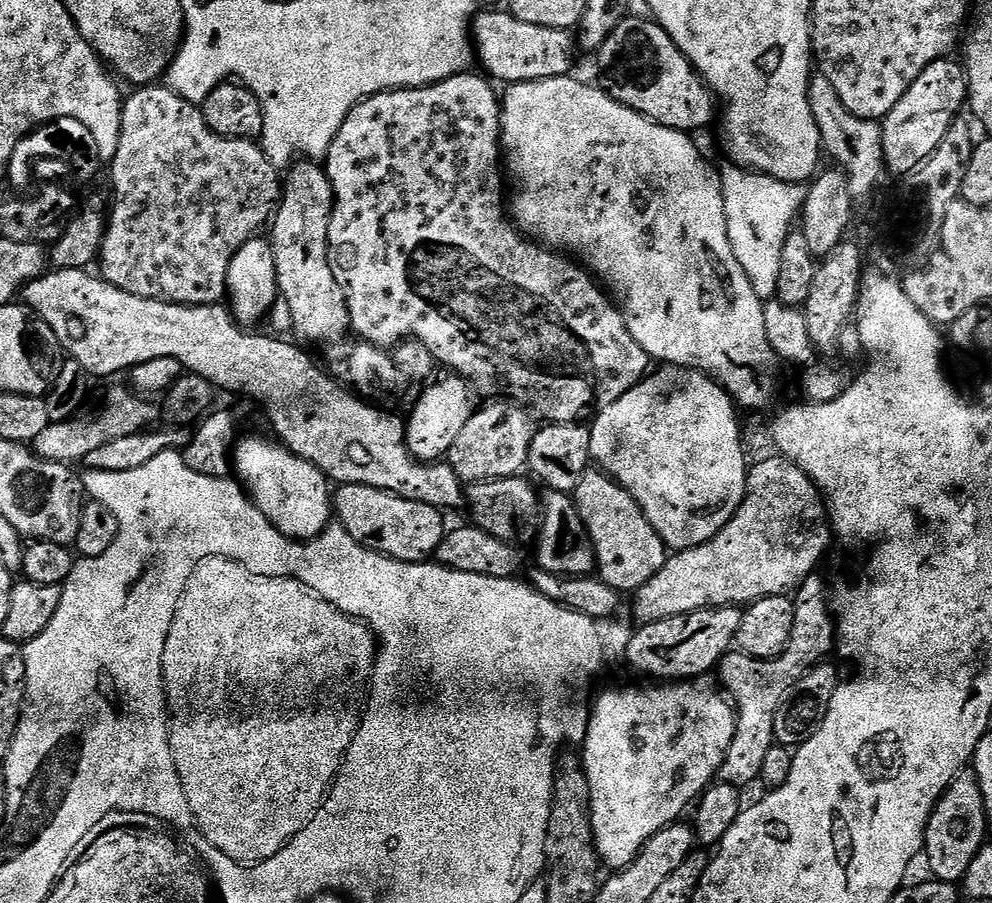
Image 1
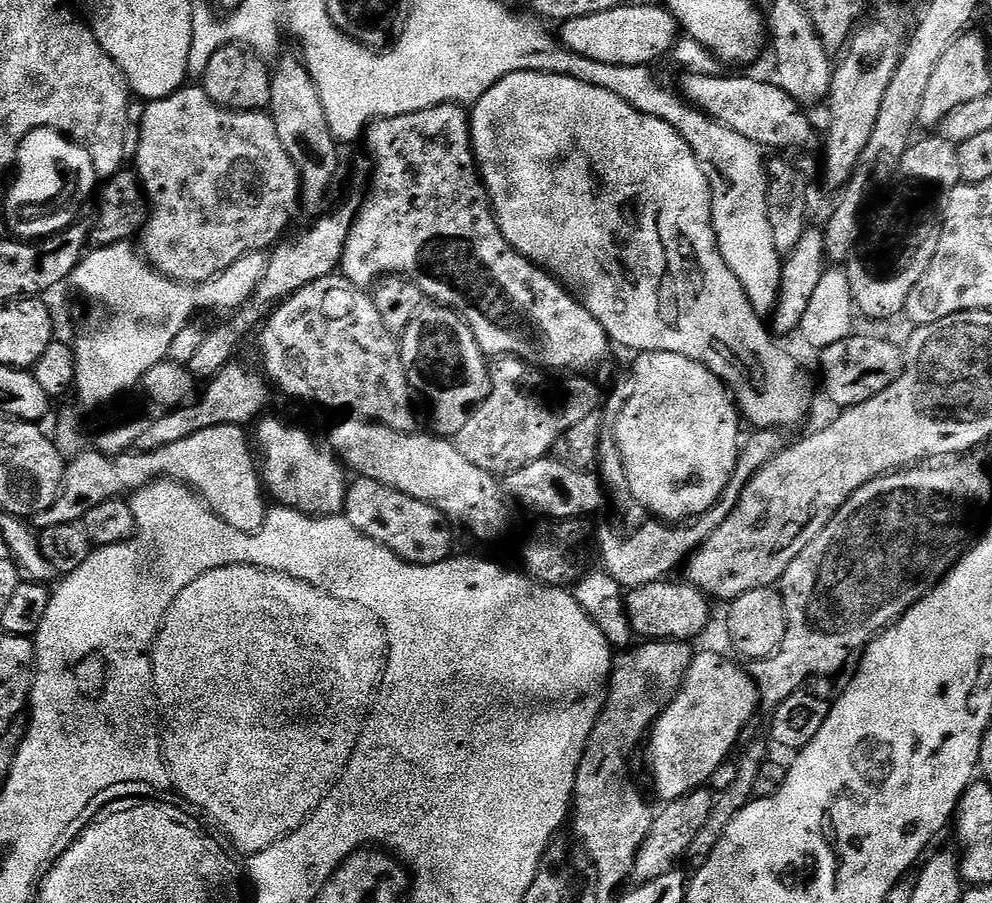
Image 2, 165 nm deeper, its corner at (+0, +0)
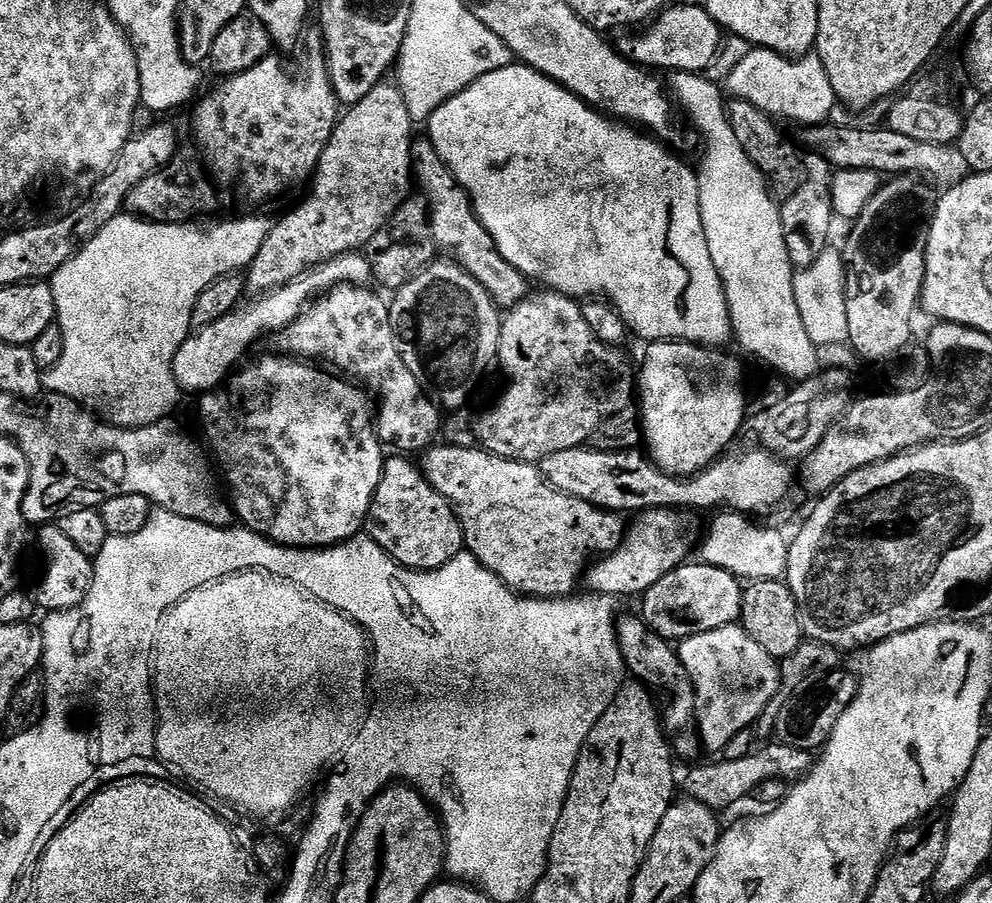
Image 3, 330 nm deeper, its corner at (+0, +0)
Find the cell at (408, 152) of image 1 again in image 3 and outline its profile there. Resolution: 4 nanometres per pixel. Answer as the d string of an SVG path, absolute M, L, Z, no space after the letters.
M427 138L417 139L412 146L414 157L414 180L430 209L432 238L441 253L447 254L460 267L466 269L480 285L492 295L492 301L501 309L513 308L529 295L530 281L498 250L494 238L482 226L472 207L472 199L464 187L452 176L452 172L442 162L432 141Z

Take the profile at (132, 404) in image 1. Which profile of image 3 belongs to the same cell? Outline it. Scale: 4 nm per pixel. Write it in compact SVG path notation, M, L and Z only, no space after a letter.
M356 250L344 252L333 260L327 260L325 264L319 264L310 272L303 272L289 284L281 284L271 292L257 295L249 304L241 303L230 314L210 322L210 326L196 328L188 335L186 342L182 342L178 354L174 354L172 359L172 374L178 382L181 393L208 392L220 382L222 384L241 363L239 360L247 354L248 347L259 336L266 332L275 334L290 326L290 322L298 319L313 300L323 296L334 286L339 284L364 286L371 280L372 271L368 265L368 257Z

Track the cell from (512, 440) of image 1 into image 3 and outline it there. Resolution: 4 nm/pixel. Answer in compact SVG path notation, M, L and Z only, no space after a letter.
M551 290L525 296L522 302L507 309L500 325L498 365L508 385L500 401L475 421L476 444L491 456L534 465L558 450L587 445L607 416L626 410L633 403L632 396L634 400L633 373L631 376L608 368L608 360L614 359L616 352L615 347L604 344L591 332L581 305L573 297Z

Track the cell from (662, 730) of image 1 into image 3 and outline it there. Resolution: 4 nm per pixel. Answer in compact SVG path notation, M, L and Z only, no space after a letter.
M739 623L730 626L722 626L718 630L706 630L706 634L694 634L690 638L679 641L678 651L682 658L682 666L686 666L686 674L694 682L696 691L696 723L700 733L700 743L716 754L723 753L726 742L734 738L734 734L749 731L759 721L760 716L766 710L770 698L780 688L780 665L777 660L750 634L744 632Z

